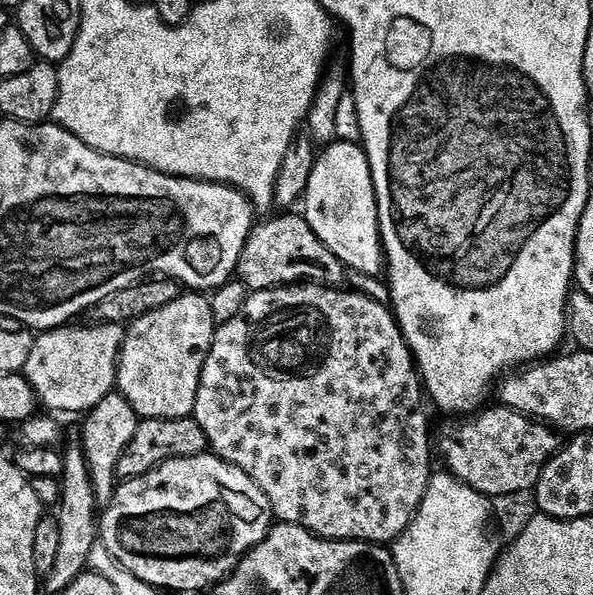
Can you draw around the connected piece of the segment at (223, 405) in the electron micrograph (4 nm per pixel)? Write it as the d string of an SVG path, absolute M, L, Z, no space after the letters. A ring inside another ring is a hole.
M304 283L302 285L288 285L286 287L271 287L267 291L250 292L244 303L244 307L237 314L237 317L233 317L227 324L216 326L213 345L207 354L207 360L203 366L203 376L197 389L197 401L195 402L195 414L193 418L197 421L197 425L201 425L201 429L205 429L208 448L214 454L218 455L220 459L224 459L226 463L231 463L237 469L241 469L241 473L248 475L257 485L257 489L261 489L261 493L265 493L265 497L269 497L271 514L278 522L297 523L300 527L303 527L313 535L319 536L321 539L350 539L357 543L391 545L407 530L407 526L413 521L413 517L425 497L427 486L433 474L433 468L431 468L431 455L433 459L433 431L431 435L431 427L427 424L427 411L423 408L423 399L425 403L425 388L417 370L415 356L411 354L411 347L408 345L403 331L399 328L399 321L395 318L392 308L386 302L383 302L384 304L378 303L377 300L370 299L369 296L362 295L359 291L343 290L313 283Z

